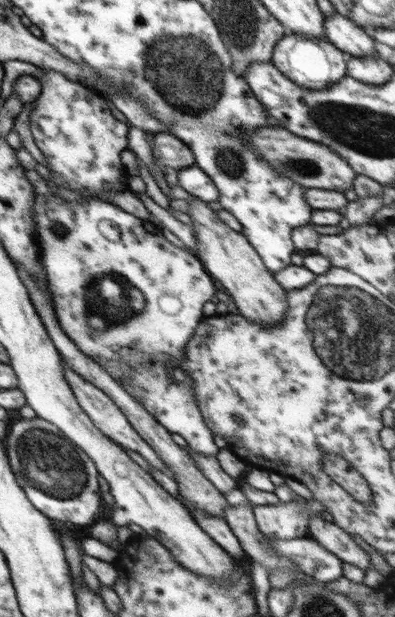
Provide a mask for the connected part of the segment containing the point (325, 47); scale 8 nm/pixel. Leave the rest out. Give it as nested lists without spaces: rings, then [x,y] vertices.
[[[297,33],[286,34],[274,47],[271,63],[280,69],[293,83],[305,89],[319,90],[328,88],[331,84],[337,83],[347,75],[347,61],[348,57],[345,52],[336,48],[328,40],[306,37]]]

